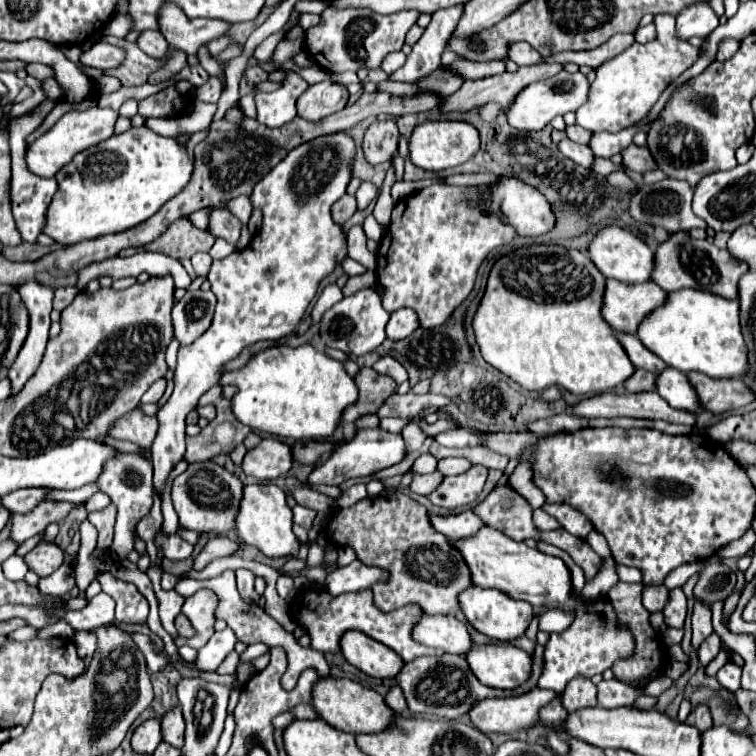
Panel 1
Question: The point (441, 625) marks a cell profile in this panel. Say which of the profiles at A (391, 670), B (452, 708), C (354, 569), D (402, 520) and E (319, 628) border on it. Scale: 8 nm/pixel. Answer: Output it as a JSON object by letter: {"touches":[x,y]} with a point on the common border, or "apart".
{"A":"apart","B":{"touches":[453,653]},"C":"apart","D":{"touches":[439,614]},"E":{"touches":[420,642]}}

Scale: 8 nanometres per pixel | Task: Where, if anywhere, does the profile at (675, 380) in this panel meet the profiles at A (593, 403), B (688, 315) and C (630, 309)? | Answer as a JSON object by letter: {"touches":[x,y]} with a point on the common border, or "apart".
{"A":{"touches":[673,406]},"B":{"touches":[677,369]},"C":"apart"}

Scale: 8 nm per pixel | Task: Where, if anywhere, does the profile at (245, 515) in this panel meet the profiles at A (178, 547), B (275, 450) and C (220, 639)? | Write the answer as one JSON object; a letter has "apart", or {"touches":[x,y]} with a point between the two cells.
{"A":"apart","B":{"touches":[262,481]},"C":"apart"}

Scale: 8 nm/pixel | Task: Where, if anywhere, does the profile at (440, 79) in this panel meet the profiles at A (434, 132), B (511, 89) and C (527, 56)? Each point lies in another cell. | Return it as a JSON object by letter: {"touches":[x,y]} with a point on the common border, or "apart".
{"A":"apart","B":{"touches":[454,91]},"C":"apart"}

